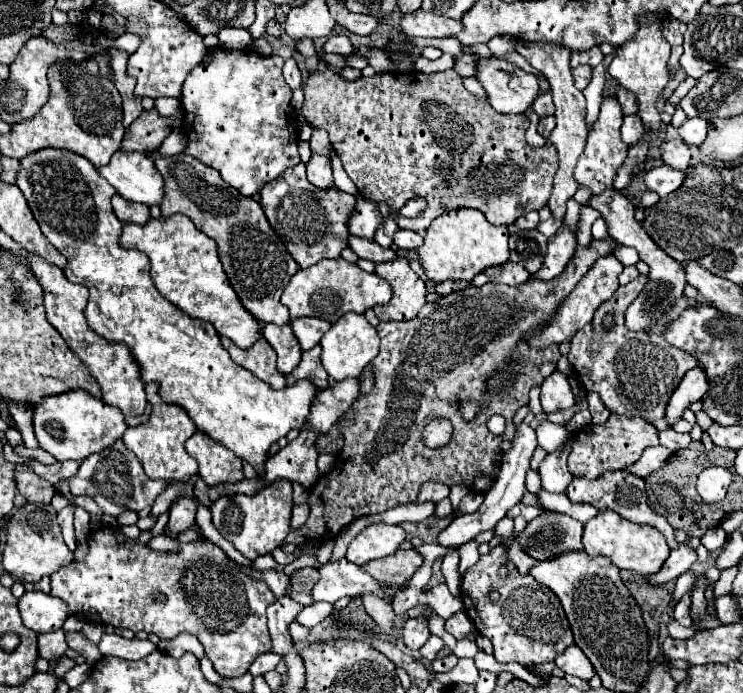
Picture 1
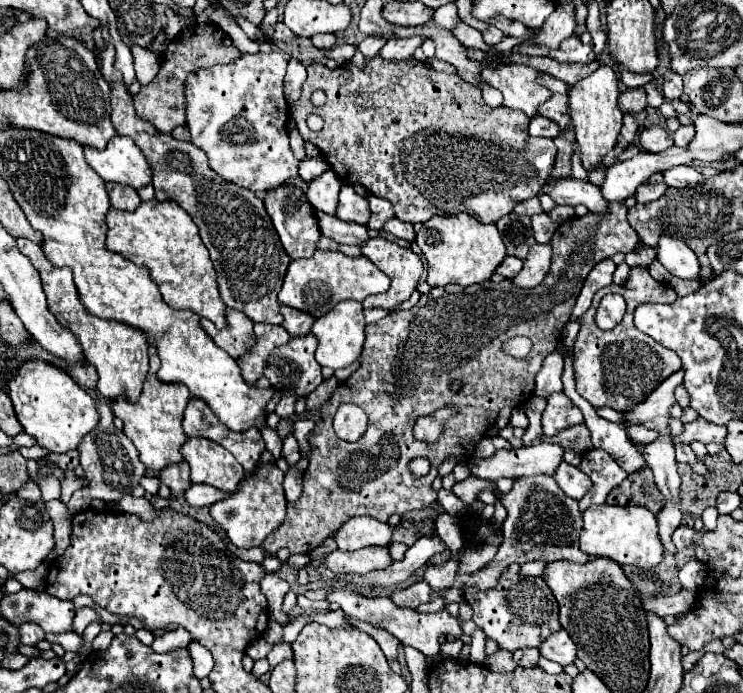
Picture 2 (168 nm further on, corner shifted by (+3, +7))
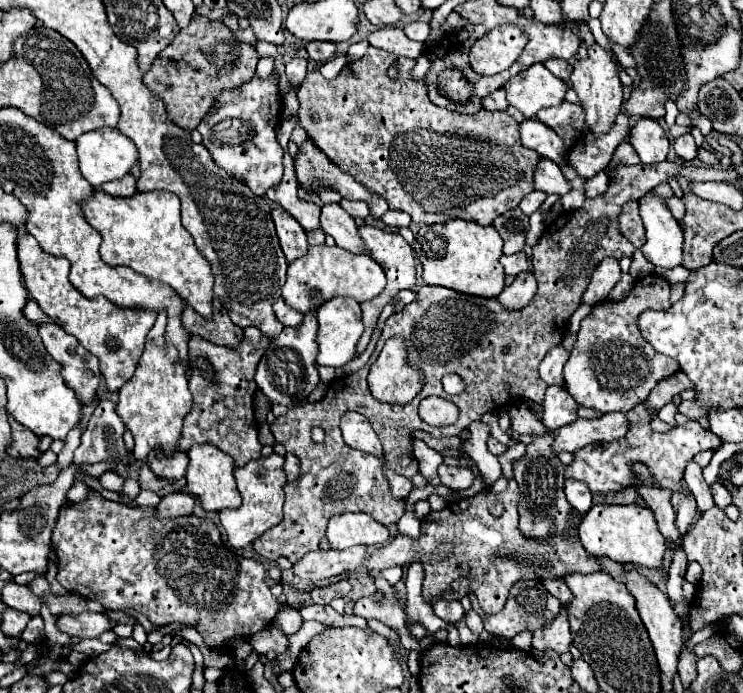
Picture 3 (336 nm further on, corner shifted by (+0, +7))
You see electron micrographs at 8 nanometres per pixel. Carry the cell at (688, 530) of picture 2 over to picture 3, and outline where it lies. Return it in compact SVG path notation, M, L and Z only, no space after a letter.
M673 493L671 503L673 503L675 511L677 511L677 519L675 519L677 531L679 531L679 535L683 537L683 535L691 529L691 525L693 525L693 521L695 521L697 505L695 505L693 497L689 497L689 495L679 495L679 493Z

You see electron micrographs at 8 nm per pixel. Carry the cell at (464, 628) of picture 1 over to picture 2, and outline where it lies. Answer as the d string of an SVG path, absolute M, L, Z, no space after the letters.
M334 589L328 597L328 601L338 603L340 609L346 615L364 619L376 627L384 627L388 629L394 637L400 639L402 645L410 645L414 649L418 649L420 653L424 653L426 657L434 657L438 655L438 637L440 635L454 635L460 637L462 629L458 625L458 621L448 613L448 611L438 611L438 613L416 613L414 609L396 609L396 605L388 599L388 597L366 597L362 593L356 591L346 591L346 589Z

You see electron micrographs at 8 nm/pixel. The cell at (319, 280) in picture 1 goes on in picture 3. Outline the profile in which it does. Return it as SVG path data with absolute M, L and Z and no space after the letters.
M309 247L309 253L289 263L287 281L283 285L283 299L299 313L317 311L319 305L333 297L351 297L355 301L369 301L377 297L387 285L387 277L371 255L355 255L341 247Z

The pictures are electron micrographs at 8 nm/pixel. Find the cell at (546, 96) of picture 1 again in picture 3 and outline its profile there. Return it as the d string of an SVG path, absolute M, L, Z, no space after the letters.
M563 101L561 105L555 105L555 107L541 109L537 113L537 119L549 125L565 141L567 147L571 147L575 139L583 137L583 123L585 123L583 109L569 101Z

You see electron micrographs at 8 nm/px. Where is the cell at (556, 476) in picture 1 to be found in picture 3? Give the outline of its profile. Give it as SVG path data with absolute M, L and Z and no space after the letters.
M549 387L543 401L543 423L555 431L567 423L573 423L577 419L577 401L569 397L569 391L561 387Z

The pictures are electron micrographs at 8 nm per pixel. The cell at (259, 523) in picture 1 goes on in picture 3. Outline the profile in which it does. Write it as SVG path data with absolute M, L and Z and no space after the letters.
M273 453L269 457L261 457L257 461L251 461L245 467L237 467L235 481L237 481L237 489L241 493L243 503L237 509L219 511L219 517L221 517L223 529L227 531L229 543L237 549L243 549L243 547L251 545L257 537L261 537L267 529L277 525L283 517L283 501L285 501L283 487L287 483L285 471L283 471L283 457Z

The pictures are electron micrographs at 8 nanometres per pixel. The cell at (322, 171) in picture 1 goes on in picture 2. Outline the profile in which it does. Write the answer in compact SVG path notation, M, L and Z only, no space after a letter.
M334 171L322 173L314 183L308 183L308 201L314 209L324 211L328 215L336 215L338 207L338 193L340 193L340 179Z

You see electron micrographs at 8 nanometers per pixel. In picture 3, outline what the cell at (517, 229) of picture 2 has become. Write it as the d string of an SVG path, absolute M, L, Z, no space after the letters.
M519 207L497 217L493 221L493 227L499 231L499 235L505 241L505 247L503 247L505 255L513 255L513 253L523 251L525 237L529 233L529 217Z

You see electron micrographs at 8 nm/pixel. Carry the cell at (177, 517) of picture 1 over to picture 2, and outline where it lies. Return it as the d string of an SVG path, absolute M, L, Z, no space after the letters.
M186 461L178 465L170 465L158 473L158 479L172 489L172 495L182 495L192 485L190 465L186 465Z

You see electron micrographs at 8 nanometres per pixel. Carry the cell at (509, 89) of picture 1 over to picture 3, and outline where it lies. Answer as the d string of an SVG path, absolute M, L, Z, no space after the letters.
M543 63L531 65L505 83L507 101L517 107L525 119L533 119L539 109L559 105L565 99L567 83L557 79Z

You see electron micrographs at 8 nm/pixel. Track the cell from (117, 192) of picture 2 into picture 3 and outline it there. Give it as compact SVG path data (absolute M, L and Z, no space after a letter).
M127 175L117 181L109 181L109 183L101 185L101 189L113 197L133 197L137 193L137 185L135 185L133 175Z

